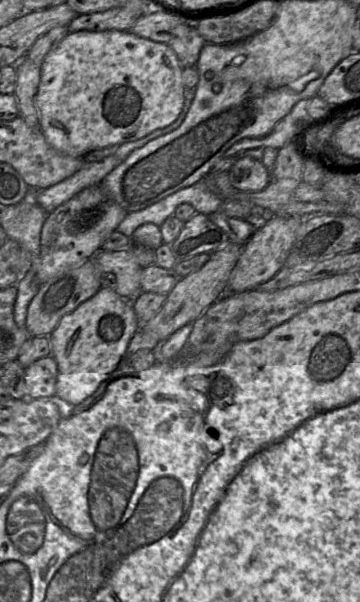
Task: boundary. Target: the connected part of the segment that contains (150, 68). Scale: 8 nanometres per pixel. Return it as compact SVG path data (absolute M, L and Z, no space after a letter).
M75 31L68 33L41 63L35 97L39 128L58 152L83 157L96 149L141 139L172 124L184 106L183 66L167 43L139 37L130 31Z

